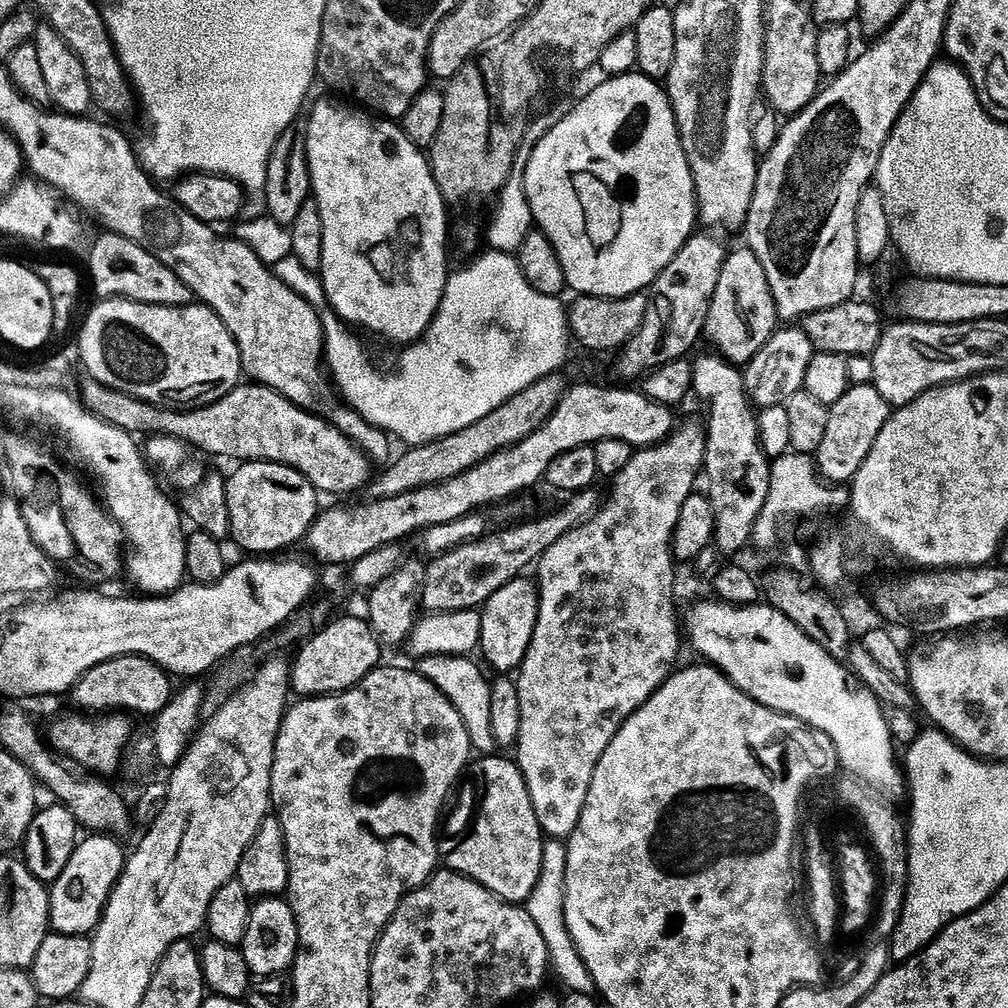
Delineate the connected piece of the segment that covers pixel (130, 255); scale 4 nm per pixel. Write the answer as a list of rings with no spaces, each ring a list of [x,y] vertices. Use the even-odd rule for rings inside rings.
[[[104,234],[88,256],[88,272],[92,275],[92,288],[100,298],[119,298],[171,308],[181,308],[194,300],[190,286],[186,286],[170,266],[162,266],[154,254],[121,236]]]

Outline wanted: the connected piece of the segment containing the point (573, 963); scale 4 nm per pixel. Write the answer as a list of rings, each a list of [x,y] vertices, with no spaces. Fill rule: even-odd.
[[[549,839],[542,854],[542,874],[538,878],[538,886],[534,886],[534,894],[530,894],[526,905],[530,918],[534,918],[534,926],[546,938],[548,959],[551,971],[557,976],[568,992],[577,992],[587,996],[596,996],[596,983],[590,978],[590,970],[586,970],[586,962],[578,954],[574,946],[574,938],[570,938],[570,930],[566,926],[564,903],[566,902],[566,858],[568,845],[562,840]]]

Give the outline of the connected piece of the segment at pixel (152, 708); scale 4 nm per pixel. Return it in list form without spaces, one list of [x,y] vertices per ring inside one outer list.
[[[123,656],[94,666],[76,683],[70,699],[84,714],[133,714],[141,712],[149,718],[155,717],[174,695],[173,677],[145,656]]]

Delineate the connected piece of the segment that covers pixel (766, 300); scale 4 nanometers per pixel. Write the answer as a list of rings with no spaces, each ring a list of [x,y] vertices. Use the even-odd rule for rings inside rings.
[[[747,246],[729,251],[722,266],[722,274],[718,278],[718,290],[714,290],[714,298],[710,302],[710,310],[706,314],[703,339],[713,344],[715,351],[723,356],[729,364],[747,366],[752,359],[775,335],[778,329],[776,304],[771,296],[770,282],[766,278],[766,270],[762,270],[762,262]]]

